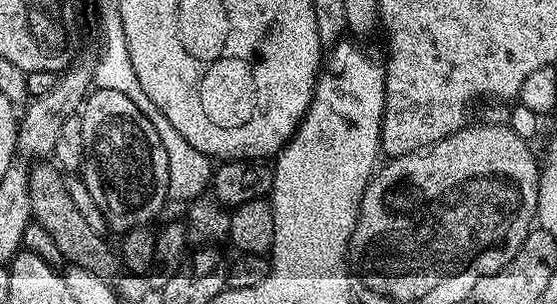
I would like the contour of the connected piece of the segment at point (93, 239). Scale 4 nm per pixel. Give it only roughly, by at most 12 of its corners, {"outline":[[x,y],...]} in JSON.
{"outline":[[54,162],[30,168],[34,222],[68,264],[111,277],[104,236],[77,213]]}

